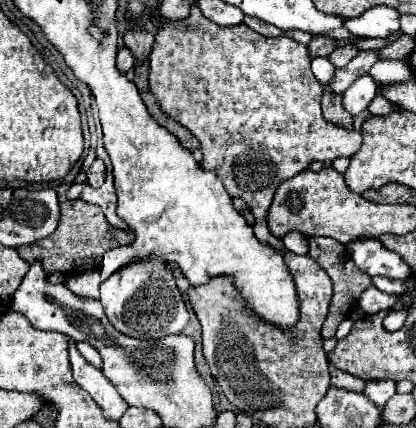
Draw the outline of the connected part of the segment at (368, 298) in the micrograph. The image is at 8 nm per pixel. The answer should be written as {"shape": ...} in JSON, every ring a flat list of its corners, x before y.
{"shape":[[370,287,362,293,357,304,366,315,370,315,382,309,390,309,396,301,400,301,400,295,386,295,386,293,380,293,376,287]]}

